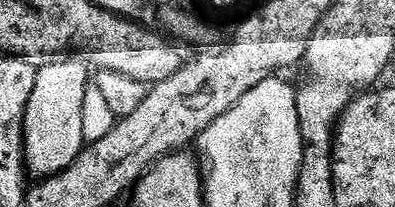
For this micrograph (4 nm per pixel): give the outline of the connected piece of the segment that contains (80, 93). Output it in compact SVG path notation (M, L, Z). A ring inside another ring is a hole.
M79 58L51 60L37 69L37 84L29 98L26 124L23 126L23 152L28 171L39 180L54 178L67 170L85 149L85 92L89 85L87 66Z

